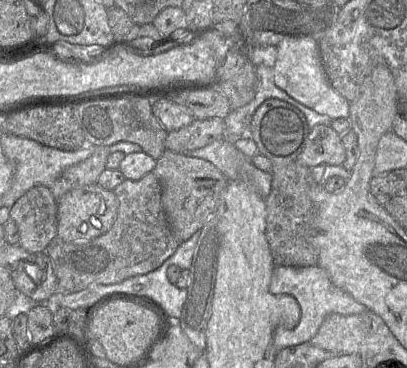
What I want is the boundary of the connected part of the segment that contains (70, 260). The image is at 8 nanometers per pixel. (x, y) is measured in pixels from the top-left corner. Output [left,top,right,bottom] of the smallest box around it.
[45,171,180,292]

